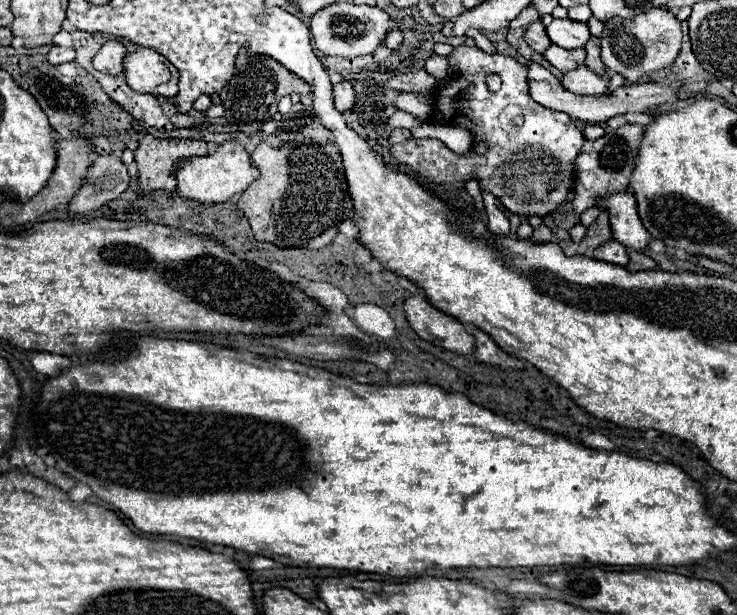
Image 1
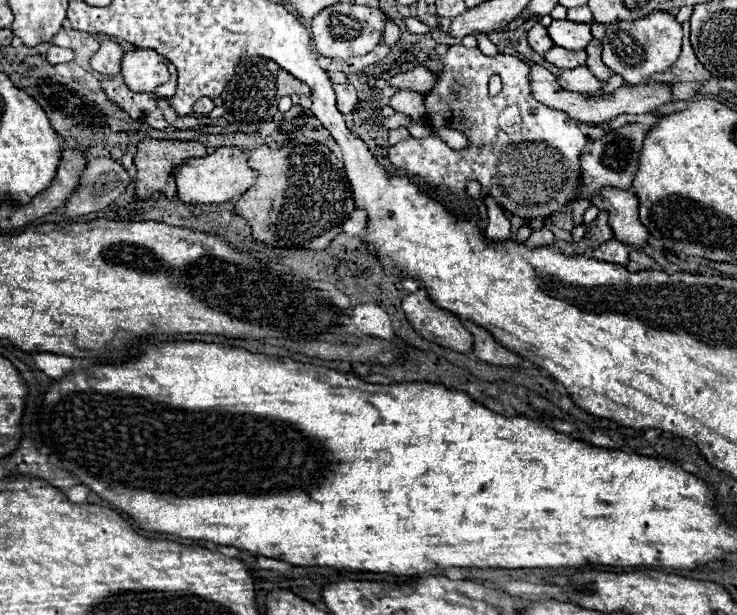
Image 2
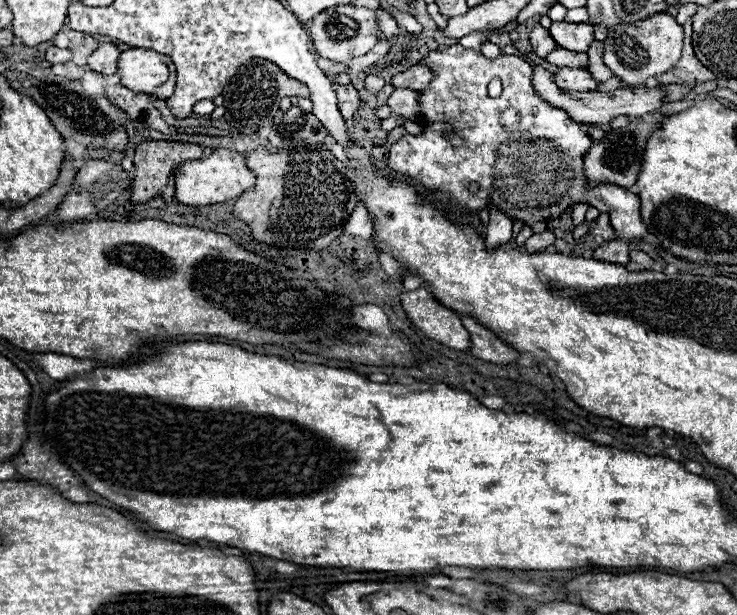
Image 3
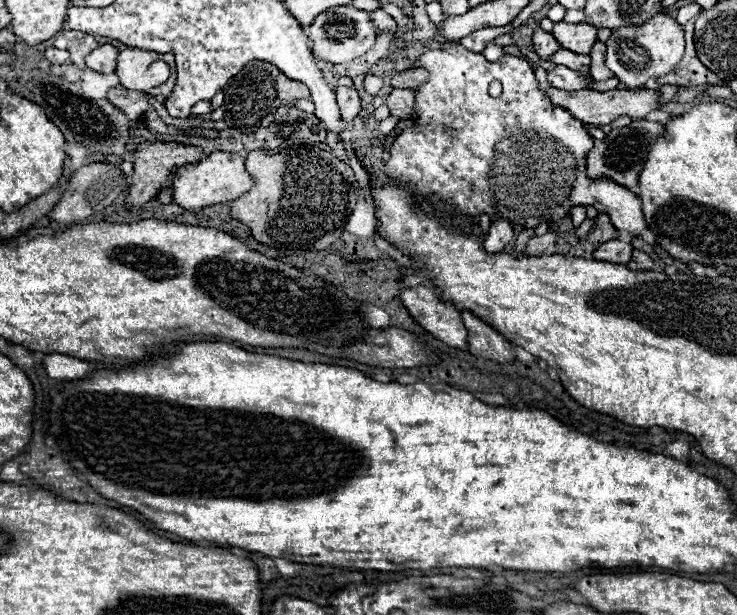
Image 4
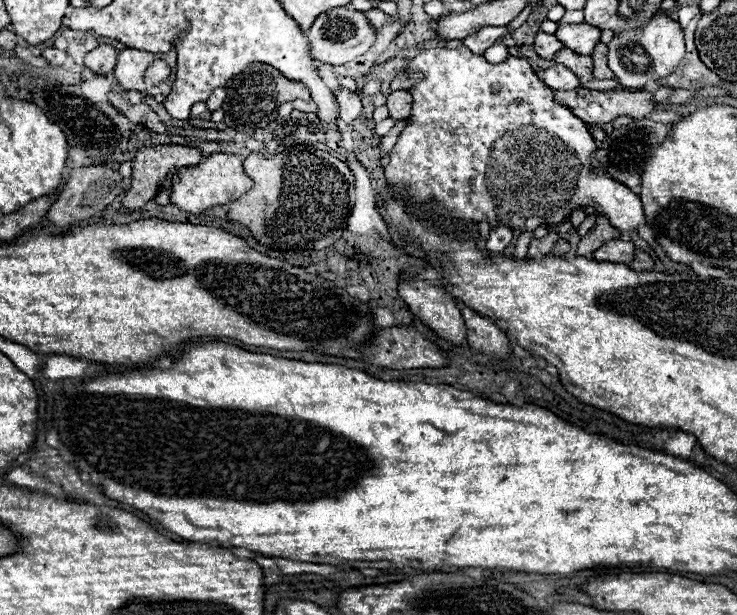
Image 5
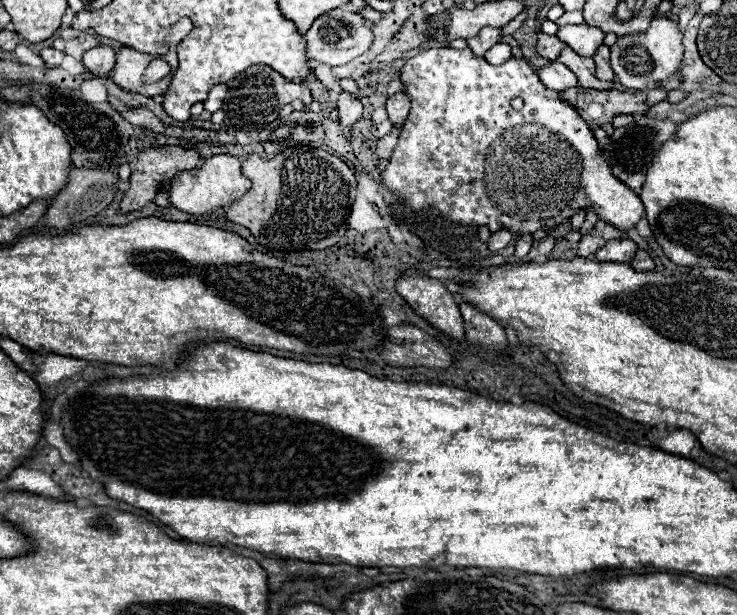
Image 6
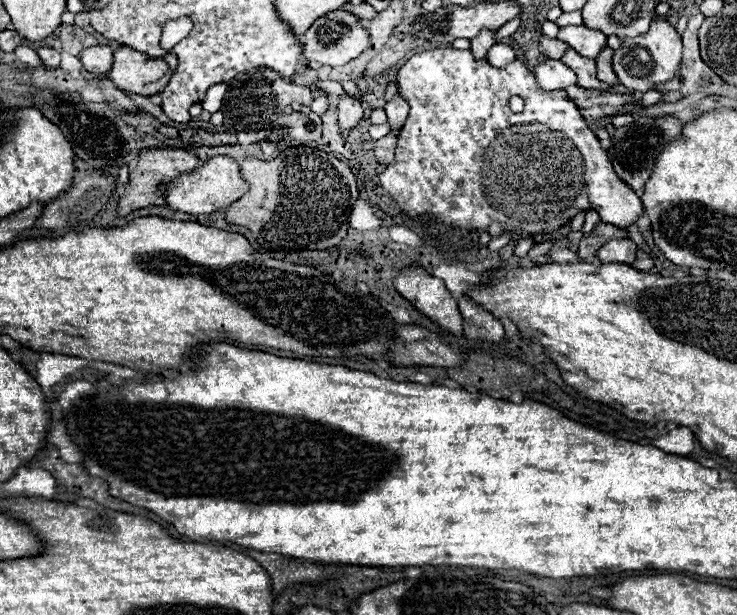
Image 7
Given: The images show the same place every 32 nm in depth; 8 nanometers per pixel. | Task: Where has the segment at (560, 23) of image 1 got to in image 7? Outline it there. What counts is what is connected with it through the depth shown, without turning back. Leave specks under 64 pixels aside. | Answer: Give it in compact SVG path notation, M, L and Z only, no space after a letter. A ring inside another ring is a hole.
M564 26L558 32L558 40L566 42L580 56L596 58L598 52L606 46L606 36L600 30L592 30L588 26Z

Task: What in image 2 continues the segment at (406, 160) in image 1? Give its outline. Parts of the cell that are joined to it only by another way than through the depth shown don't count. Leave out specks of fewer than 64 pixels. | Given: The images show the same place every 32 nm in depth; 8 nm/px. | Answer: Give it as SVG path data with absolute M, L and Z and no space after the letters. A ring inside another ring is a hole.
M462 44L450 46L448 54L430 58L440 58L444 62L444 72L438 76L432 90L424 96L424 104L428 108L428 124L432 128L454 128L462 130L468 136L468 148L462 152L450 150L440 138L426 136L426 138L406 138L388 150L388 160L394 170L402 174L420 176L430 186L448 186L458 196L466 196L466 184L470 180L478 180L482 186L480 196L494 196L494 200L508 210L510 216L520 216L524 220L530 218L546 218L558 210L562 210L568 202L578 196L580 186L580 154L588 146L588 138L582 130L578 130L576 122L560 112L552 110L530 94L530 66L520 62L514 56L496 54L486 56L478 48L466 48ZM498 74L502 78L502 90L498 96L488 94L488 80L490 76Z

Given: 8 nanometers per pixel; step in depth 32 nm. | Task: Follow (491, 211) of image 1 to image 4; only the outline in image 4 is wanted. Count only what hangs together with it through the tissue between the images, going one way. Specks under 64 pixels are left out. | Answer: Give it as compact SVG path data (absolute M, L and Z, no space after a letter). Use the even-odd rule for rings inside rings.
M494 216L484 240L484 248L488 252L500 252L512 240L512 236L512 222L502 216Z

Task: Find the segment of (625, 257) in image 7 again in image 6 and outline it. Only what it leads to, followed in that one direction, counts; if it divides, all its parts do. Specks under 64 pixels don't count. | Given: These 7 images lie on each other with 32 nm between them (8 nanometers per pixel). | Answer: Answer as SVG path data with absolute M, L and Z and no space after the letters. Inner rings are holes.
M608 240L594 256L600 262L624 262L630 264L636 254L636 244L632 240Z

